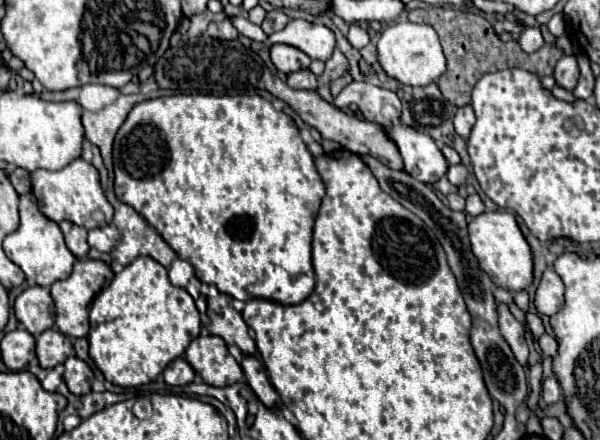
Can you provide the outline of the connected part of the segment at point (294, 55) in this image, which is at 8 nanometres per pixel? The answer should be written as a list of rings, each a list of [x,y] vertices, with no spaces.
[[[273,44],[271,46],[271,62],[275,64],[275,68],[279,72],[289,74],[289,72],[297,72],[297,70],[309,68],[311,58],[305,52],[301,52],[299,48],[295,48],[295,46]]]

